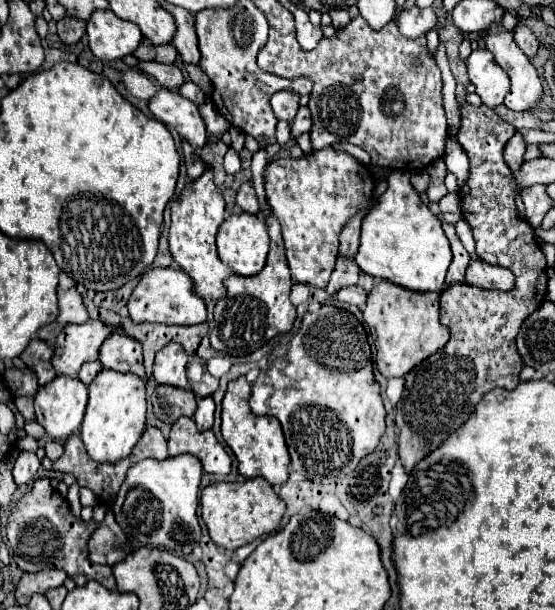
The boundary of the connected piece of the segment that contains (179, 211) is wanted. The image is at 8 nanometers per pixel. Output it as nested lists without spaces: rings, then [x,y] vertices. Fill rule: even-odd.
[[[207,169],[199,179],[185,185],[181,195],[171,205],[171,229],[169,229],[169,249],[173,259],[181,265],[181,271],[189,273],[195,283],[195,295],[201,299],[221,299],[225,295],[223,281],[233,275],[233,271],[217,257],[215,233],[225,219],[225,199],[219,187],[213,183],[213,171]]]

